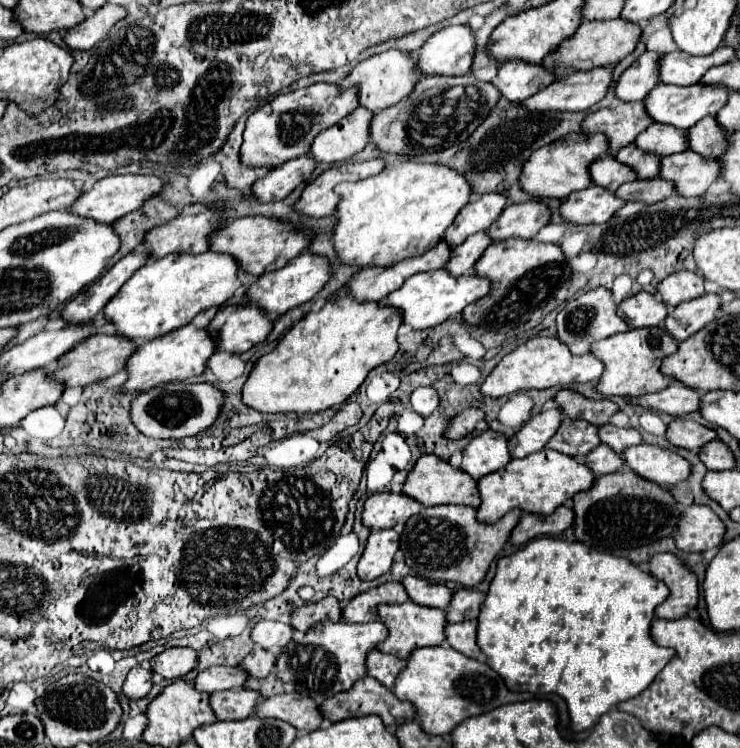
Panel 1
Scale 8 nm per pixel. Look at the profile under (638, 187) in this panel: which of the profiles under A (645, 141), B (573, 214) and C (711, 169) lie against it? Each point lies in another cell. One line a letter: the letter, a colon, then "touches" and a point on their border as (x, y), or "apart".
A: apart
B: touches (619, 198)
C: touches (667, 181)

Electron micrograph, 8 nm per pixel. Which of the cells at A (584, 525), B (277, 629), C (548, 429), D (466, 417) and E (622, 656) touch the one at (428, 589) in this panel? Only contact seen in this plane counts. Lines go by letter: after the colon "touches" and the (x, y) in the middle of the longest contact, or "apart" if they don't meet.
A: apart
B: apart
C: apart
D: apart
E: apart

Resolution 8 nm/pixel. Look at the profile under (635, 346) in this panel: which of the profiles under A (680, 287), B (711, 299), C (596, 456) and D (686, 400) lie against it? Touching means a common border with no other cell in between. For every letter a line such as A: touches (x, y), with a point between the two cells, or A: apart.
A: apart
B: touches (670, 333)
C: apart
D: touches (654, 392)

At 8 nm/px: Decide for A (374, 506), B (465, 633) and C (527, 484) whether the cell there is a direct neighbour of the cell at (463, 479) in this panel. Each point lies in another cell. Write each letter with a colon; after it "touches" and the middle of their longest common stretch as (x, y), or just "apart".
A: touches (413, 498)
B: apart
C: touches (479, 494)

